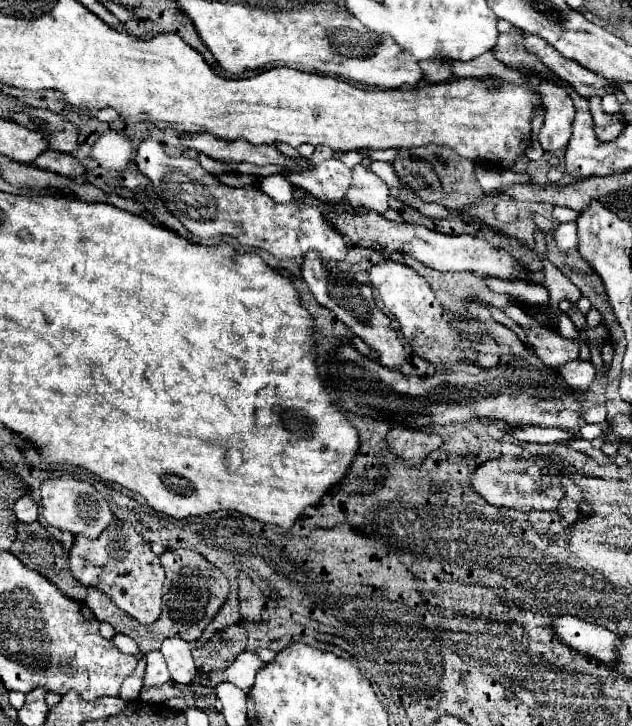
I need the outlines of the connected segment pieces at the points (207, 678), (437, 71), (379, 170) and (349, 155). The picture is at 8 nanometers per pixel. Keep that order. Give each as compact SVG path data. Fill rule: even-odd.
M241 652L227 670L197 674L197 678L193 682L195 684L211 684L211 686L221 684L221 682L231 682L237 688L241 688L243 692L249 692L253 686L253 678L261 666L263 666L263 662L259 660L259 656L255 652Z
M427 60L427 62L419 62L419 68L423 72L423 80L437 84L437 82L447 82L453 78L449 64L443 64L441 60Z
M375 160L375 162L369 164L369 168L371 168L379 178L383 178L391 190L393 190L395 186L399 186L399 178L395 178L395 170L391 170L391 162L379 162L379 160Z
M341 152L341 154L337 154L337 158L341 158L341 162L343 162L345 166L349 166L349 168L353 168L355 164L367 160L361 152Z

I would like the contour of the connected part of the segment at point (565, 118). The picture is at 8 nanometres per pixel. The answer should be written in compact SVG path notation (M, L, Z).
M541 84L539 92L543 94L545 104L545 124L539 132L539 142L545 152L555 152L559 148L565 148L571 138L575 108L569 94L553 84Z

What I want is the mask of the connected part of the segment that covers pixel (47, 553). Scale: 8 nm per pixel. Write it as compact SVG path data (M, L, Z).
M17 522L17 538L13 542L13 546L9 548L23 564L27 564L29 568L37 570L39 574L43 574L47 580L51 580L67 598L73 598L77 602L85 602L87 598L87 588L83 584L79 584L71 570L69 570L69 554L65 552L65 548L61 546L61 542L57 542L49 530L39 524L39 522L31 522L31 524L23 524L23 522Z

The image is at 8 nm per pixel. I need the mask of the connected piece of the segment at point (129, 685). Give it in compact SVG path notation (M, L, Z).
M142 657L139 659L137 668L133 674L129 675L122 684L119 696L127 701L134 701L138 699L139 693L143 687L144 671L146 669L146 661Z

